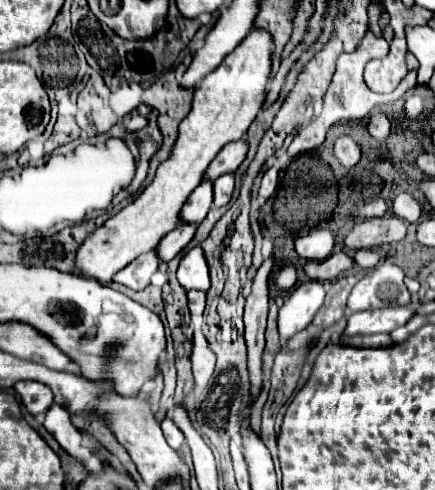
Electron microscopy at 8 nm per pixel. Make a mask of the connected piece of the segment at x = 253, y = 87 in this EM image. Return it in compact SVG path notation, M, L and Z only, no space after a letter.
M253 29L223 59L223 63L199 83L193 97L193 109L179 125L179 139L171 157L159 165L153 183L147 185L135 201L107 219L79 245L75 253L77 275L107 285L119 269L127 267L135 261L135 257L155 249L161 237L177 225L177 215L191 191L201 183L207 165L215 159L223 145L241 139L259 113L267 91L271 49L271 35L263 29Z

